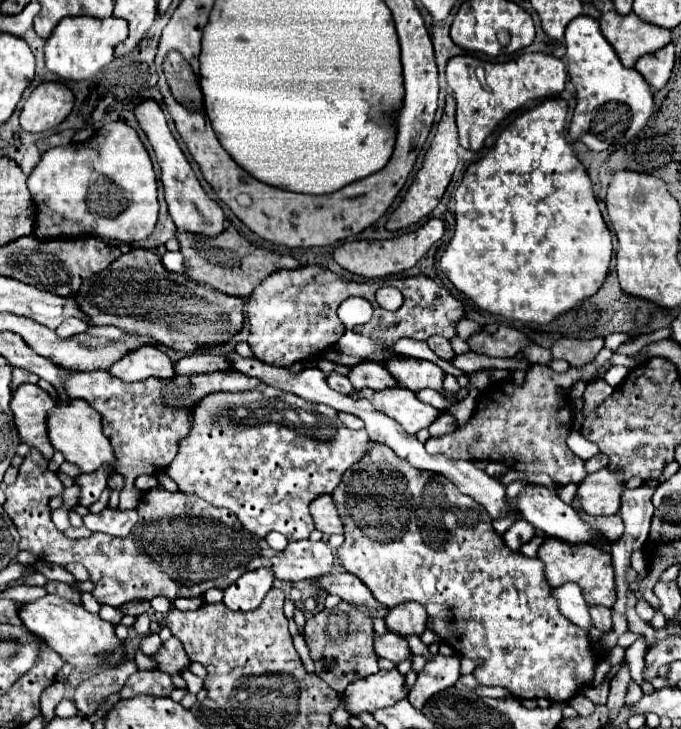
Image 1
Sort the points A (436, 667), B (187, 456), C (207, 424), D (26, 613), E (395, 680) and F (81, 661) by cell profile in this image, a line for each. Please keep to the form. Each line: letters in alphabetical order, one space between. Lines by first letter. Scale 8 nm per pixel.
A
B C
D F
E

